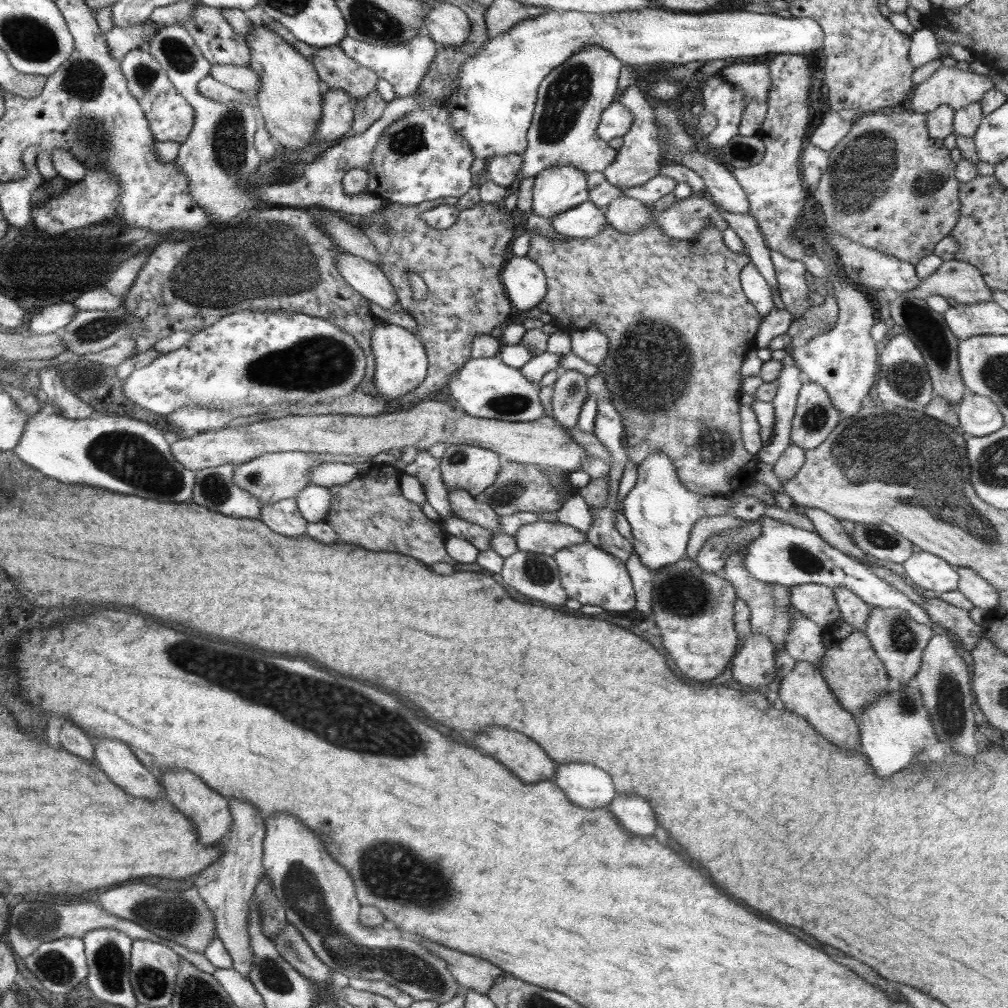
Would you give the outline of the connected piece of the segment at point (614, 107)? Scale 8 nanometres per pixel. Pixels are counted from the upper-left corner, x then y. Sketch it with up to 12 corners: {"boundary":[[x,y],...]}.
{"boundary":[[615,100],[602,112],[596,134],[624,137],[635,116]]}

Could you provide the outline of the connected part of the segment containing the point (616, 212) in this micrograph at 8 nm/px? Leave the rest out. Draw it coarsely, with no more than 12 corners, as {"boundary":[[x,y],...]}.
{"boundary":[[619,196],[604,210],[622,234],[651,220],[640,200]]}

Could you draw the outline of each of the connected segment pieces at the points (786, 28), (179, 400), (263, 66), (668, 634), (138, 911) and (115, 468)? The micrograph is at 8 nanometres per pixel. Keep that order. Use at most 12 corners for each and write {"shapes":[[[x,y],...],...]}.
{"shapes":[[[548,11],[490,37],[442,100],[475,158],[523,154],[541,82],[623,64],[793,54],[808,17]],[[242,310],[122,382],[154,414],[352,395],[352,336]],[[253,25],[248,66],[260,121],[281,146],[316,140],[325,86],[269,26]],[[695,560],[656,570],[652,620],[678,670],[737,653],[731,582]],[[118,886],[96,901],[192,952],[214,939],[192,887]],[[27,417],[13,451],[41,474],[160,502],[196,472],[140,420]]]}

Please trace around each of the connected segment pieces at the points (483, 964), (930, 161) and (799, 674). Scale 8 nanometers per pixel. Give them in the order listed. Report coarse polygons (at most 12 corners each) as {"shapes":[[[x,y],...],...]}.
{"shapes":[[[412,937],[446,961],[460,987],[487,994],[500,976],[489,960]],[[926,115],[853,120],[824,227],[916,265],[960,218]],[[797,662],[779,686],[785,710],[834,746],[859,746],[858,720],[822,673]]]}

